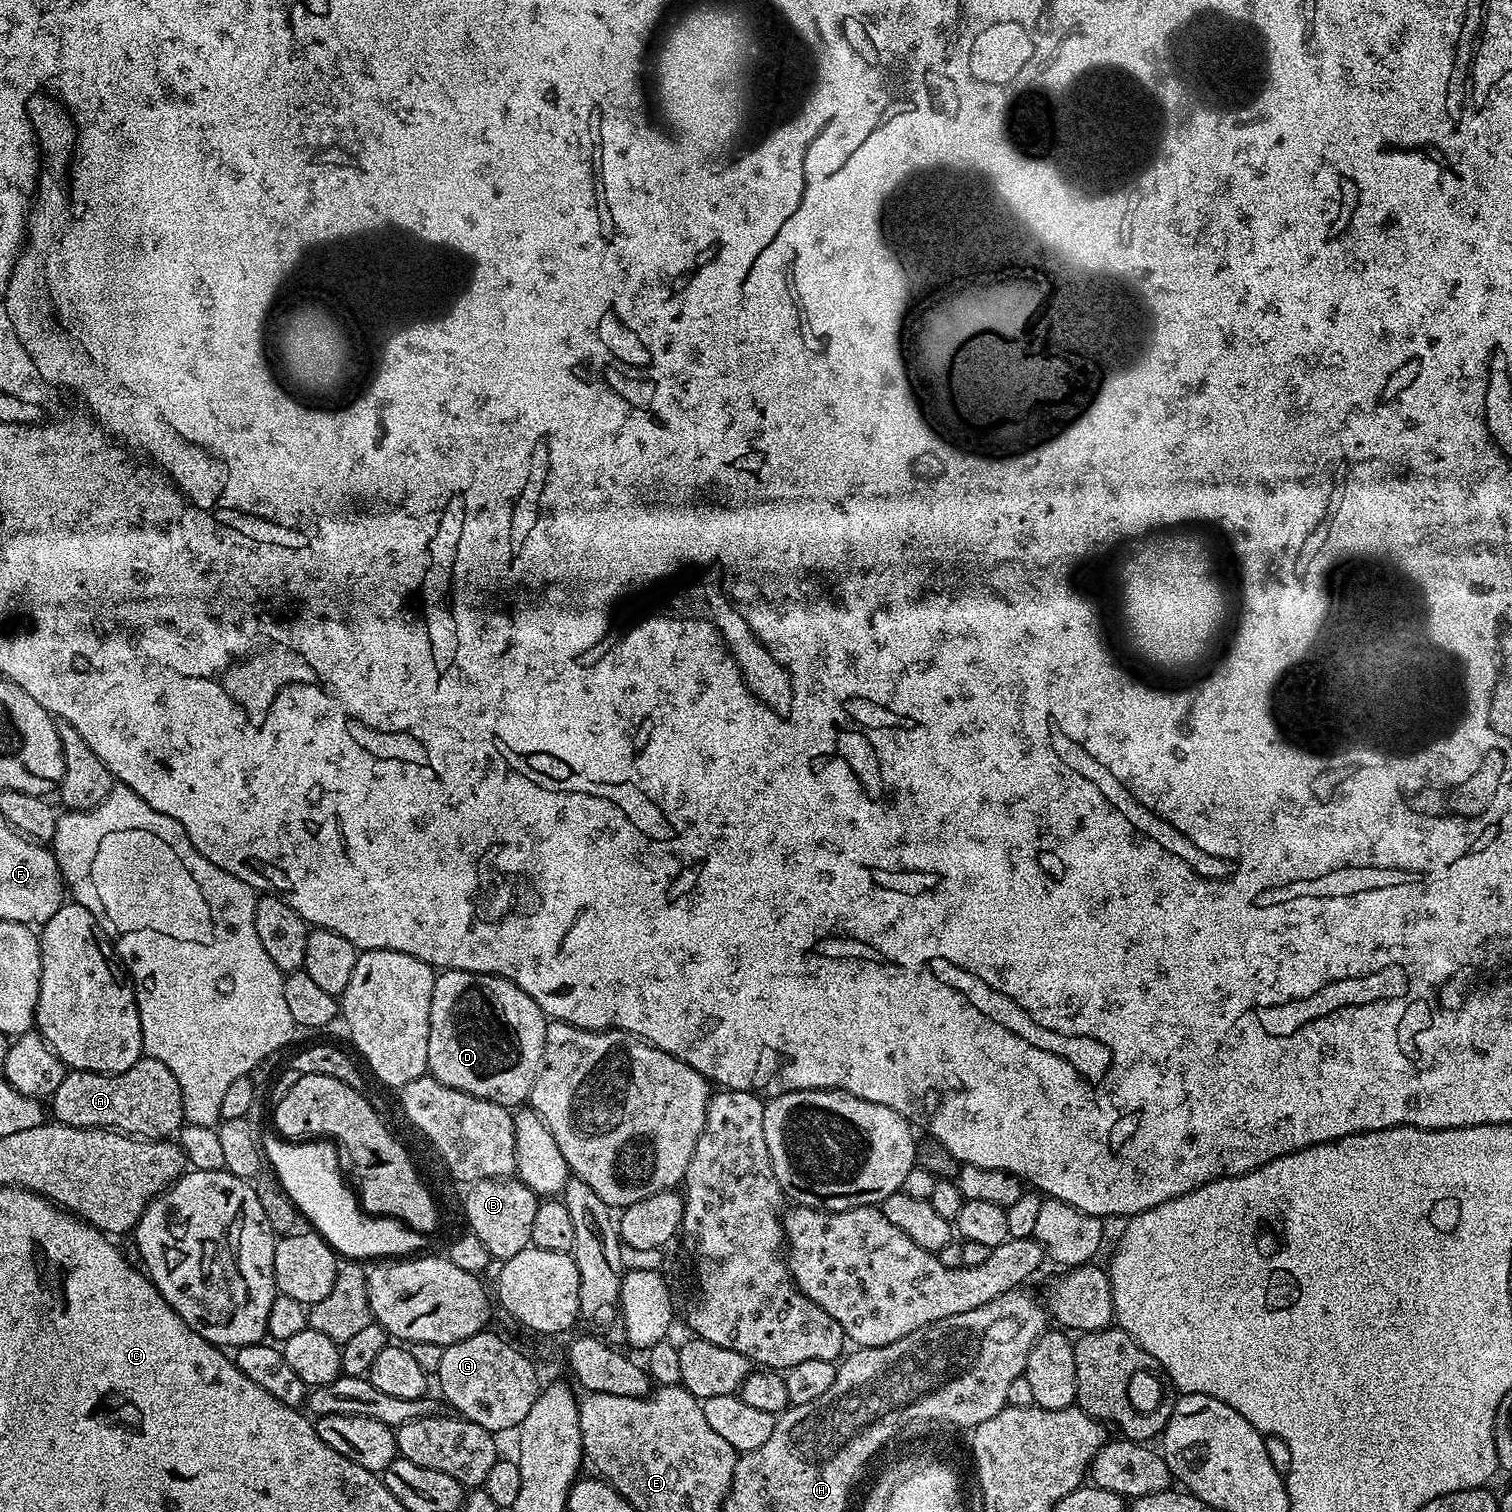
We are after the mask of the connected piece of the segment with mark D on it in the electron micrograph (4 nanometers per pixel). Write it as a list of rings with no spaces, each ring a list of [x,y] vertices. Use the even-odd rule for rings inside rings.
[[[453,968],[441,971],[434,982],[430,998],[430,1042],[428,1072],[438,1082],[471,1096],[489,1100],[512,1110],[529,1099],[542,1062],[546,1030],[550,1020],[514,982],[494,974],[478,974]]]

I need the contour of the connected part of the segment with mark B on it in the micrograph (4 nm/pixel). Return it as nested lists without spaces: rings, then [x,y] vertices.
[[[518,1178],[502,1180],[478,1180],[467,1189],[464,1196],[464,1216],[468,1219],[467,1231],[475,1234],[490,1250],[493,1261],[503,1262],[514,1258],[532,1243],[530,1226],[534,1226],[534,1214],[538,1197]]]

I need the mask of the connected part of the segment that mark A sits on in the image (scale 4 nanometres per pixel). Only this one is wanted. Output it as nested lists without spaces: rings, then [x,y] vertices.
[[[144,1056],[130,1070],[121,1072],[65,1071],[58,1090],[50,1098],[55,1123],[79,1128],[110,1128],[146,1140],[172,1138],[185,1123],[182,1090],[178,1078],[154,1058]]]

